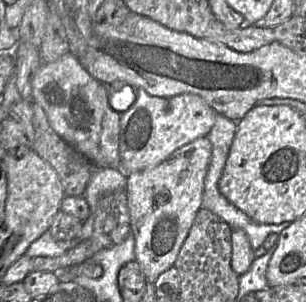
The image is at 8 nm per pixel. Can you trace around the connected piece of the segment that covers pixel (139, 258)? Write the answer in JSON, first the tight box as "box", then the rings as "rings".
{"box":[125,136,211,284],"rings":[[[203,136],[178,148],[154,167],[133,172],[127,177],[125,191],[135,239],[135,261],[145,276],[146,284],[154,283],[162,272],[174,265],[201,209],[211,153],[211,143],[207,136]]]}

